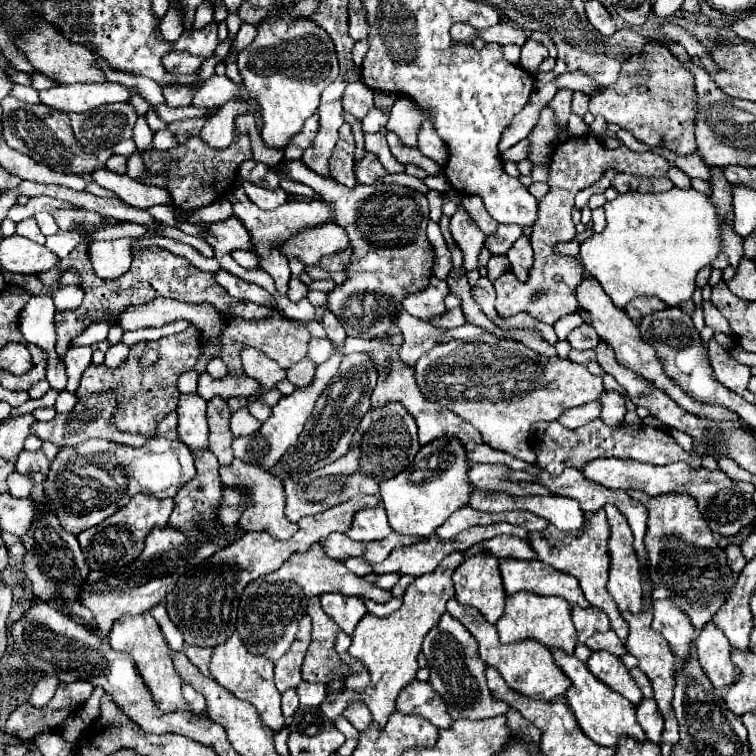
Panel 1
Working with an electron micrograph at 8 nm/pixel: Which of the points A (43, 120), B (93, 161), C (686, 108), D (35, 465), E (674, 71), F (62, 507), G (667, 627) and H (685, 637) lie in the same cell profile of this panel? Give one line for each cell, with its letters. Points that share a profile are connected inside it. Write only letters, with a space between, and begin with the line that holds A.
A B
C E
D
F
G H

